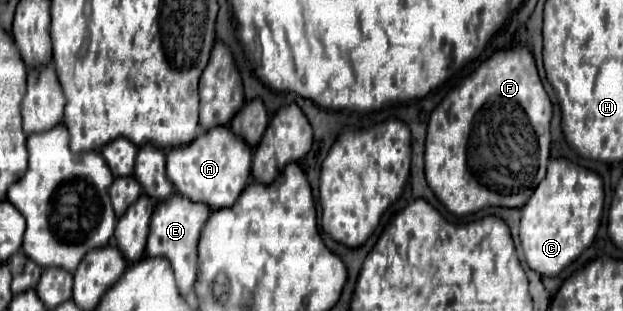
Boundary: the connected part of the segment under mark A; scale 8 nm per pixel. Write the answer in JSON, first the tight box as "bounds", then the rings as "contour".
{"bounds":[167,125,251,209],"contour":[[[223,125],[223,129],[211,129],[191,141],[191,145],[183,145],[183,149],[167,149],[167,177],[173,181],[175,191],[191,201],[203,201],[211,209],[231,207],[251,179],[251,147],[243,141],[243,137],[235,137],[227,125]]]}

